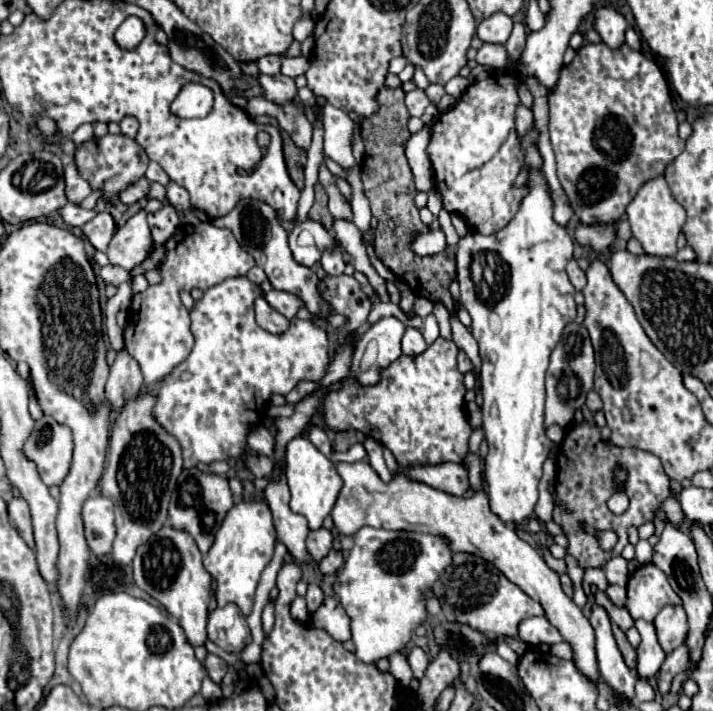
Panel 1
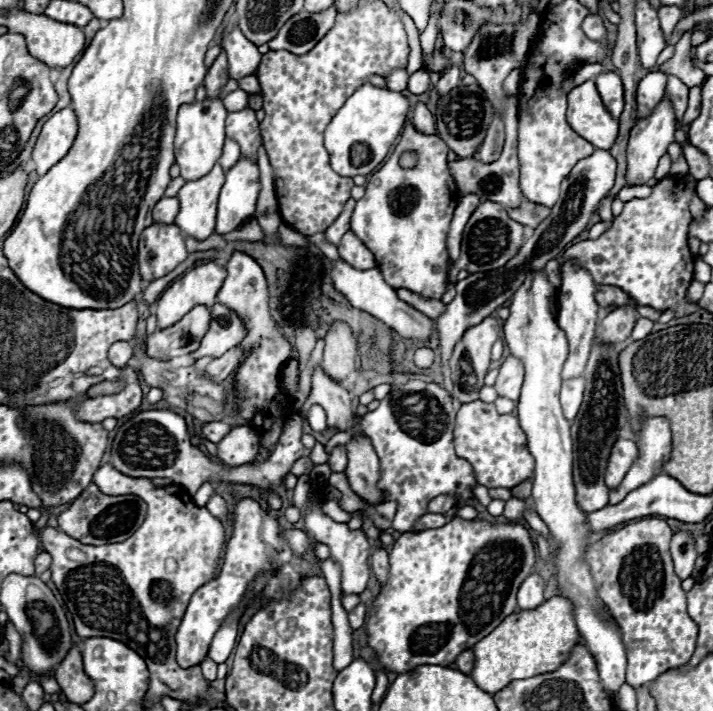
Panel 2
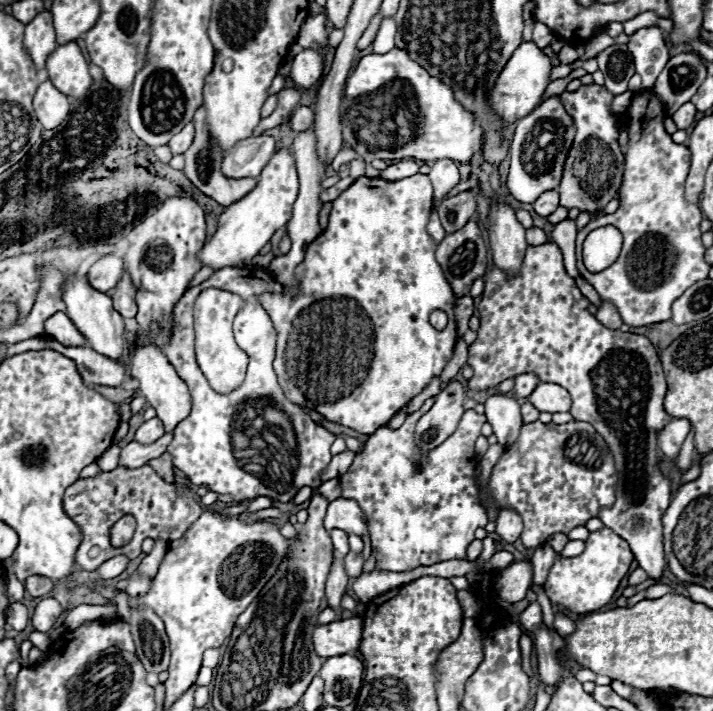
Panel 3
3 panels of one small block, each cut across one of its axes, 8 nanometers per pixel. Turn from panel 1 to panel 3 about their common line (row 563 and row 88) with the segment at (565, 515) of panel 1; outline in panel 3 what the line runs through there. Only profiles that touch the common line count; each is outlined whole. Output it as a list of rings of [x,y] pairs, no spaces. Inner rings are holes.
[[[598,84],[580,86],[574,92],[560,94],[560,102],[576,126],[576,136],[564,162],[562,180],[556,188],[560,192],[560,206],[568,210],[578,208],[580,212],[598,214],[610,200],[618,196],[624,174],[624,154],[618,146],[620,124],[616,112],[610,108],[612,100],[614,94]]]

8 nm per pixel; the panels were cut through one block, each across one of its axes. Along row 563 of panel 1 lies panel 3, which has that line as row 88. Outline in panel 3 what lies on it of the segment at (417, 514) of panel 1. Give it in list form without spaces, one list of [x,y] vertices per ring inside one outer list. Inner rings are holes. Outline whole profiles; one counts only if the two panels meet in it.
[[[522,42],[514,50],[512,58],[506,62],[506,66],[500,72],[492,90],[488,92],[488,106],[496,114],[500,114],[500,118],[504,118],[504,122],[516,122],[516,120],[528,116],[540,104],[540,96],[544,94],[544,90],[548,86],[550,68],[552,68],[550,58],[546,54],[542,54],[542,50],[534,42]]]

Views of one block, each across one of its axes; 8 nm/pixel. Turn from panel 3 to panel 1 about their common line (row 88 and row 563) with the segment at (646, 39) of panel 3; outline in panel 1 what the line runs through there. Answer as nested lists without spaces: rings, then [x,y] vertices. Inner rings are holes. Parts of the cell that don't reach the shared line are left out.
[[[640,540],[640,542],[636,544],[636,560],[638,560],[640,564],[652,562],[652,546],[648,544],[648,540]]]

